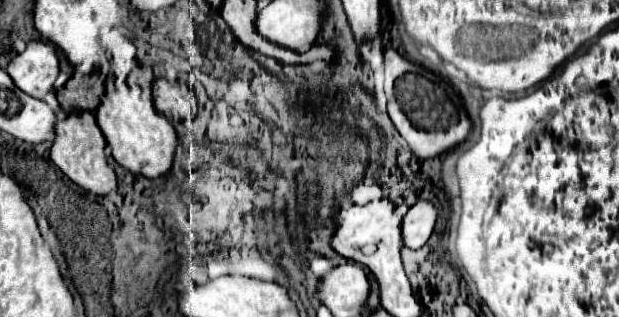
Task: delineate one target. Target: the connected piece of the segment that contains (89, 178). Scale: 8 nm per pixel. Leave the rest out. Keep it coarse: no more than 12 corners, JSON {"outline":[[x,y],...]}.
{"outline":[[94,112],[56,122],[50,160],[106,196],[116,174]]}

